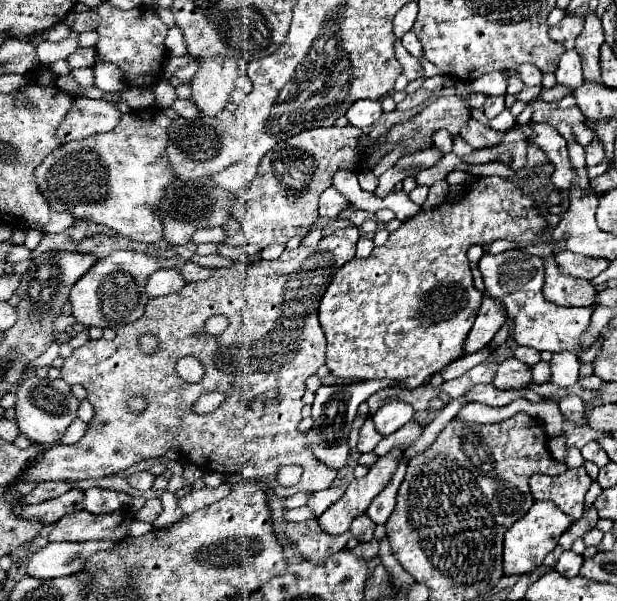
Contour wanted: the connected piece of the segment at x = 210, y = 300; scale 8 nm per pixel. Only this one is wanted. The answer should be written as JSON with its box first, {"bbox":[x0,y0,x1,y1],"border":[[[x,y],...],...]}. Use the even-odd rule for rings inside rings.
{"bbox":[19,227,357,497],"border":[[[343,227],[333,231],[327,239],[321,239],[319,245],[313,249],[299,245],[293,251],[283,251],[283,255],[275,261],[261,259],[249,267],[231,265],[217,269],[211,279],[187,283],[179,293],[151,297],[147,301],[143,317],[117,329],[117,337],[113,341],[89,341],[87,345],[75,349],[61,367],[61,379],[69,385],[81,383],[87,389],[87,399],[95,407],[95,415],[83,439],[73,445],[55,443],[47,447],[31,463],[31,469],[27,469],[23,477],[19,477],[19,481],[77,481],[89,477],[119,475],[139,461],[157,459],[163,457],[167,451],[175,449],[189,463],[197,465],[203,471],[240,473],[246,480],[267,485],[279,497],[289,497],[297,491],[323,491],[331,487],[337,471],[323,465],[323,461],[319,461],[307,449],[307,441],[303,433],[299,433],[297,425],[303,419],[301,397],[305,393],[305,379],[309,375],[315,375],[317,369],[325,363],[325,335],[317,319],[319,299],[323,297],[335,273],[355,257],[357,239],[357,227]],[[219,313],[229,319],[229,327],[223,335],[209,335],[205,331],[205,321],[211,315]],[[147,333],[157,337],[157,347],[149,355],[145,355],[139,347],[139,337]],[[187,355],[199,359],[205,367],[205,375],[199,383],[187,383],[175,371],[177,359]],[[243,383],[249,383],[247,391],[241,389]],[[207,391],[219,391],[227,397],[215,411],[199,415],[193,411],[193,405]],[[137,395],[143,395],[149,401],[149,407],[139,415],[127,411],[127,399]],[[283,465],[303,467],[299,483],[289,489],[283,489],[277,483],[277,473]]]}

